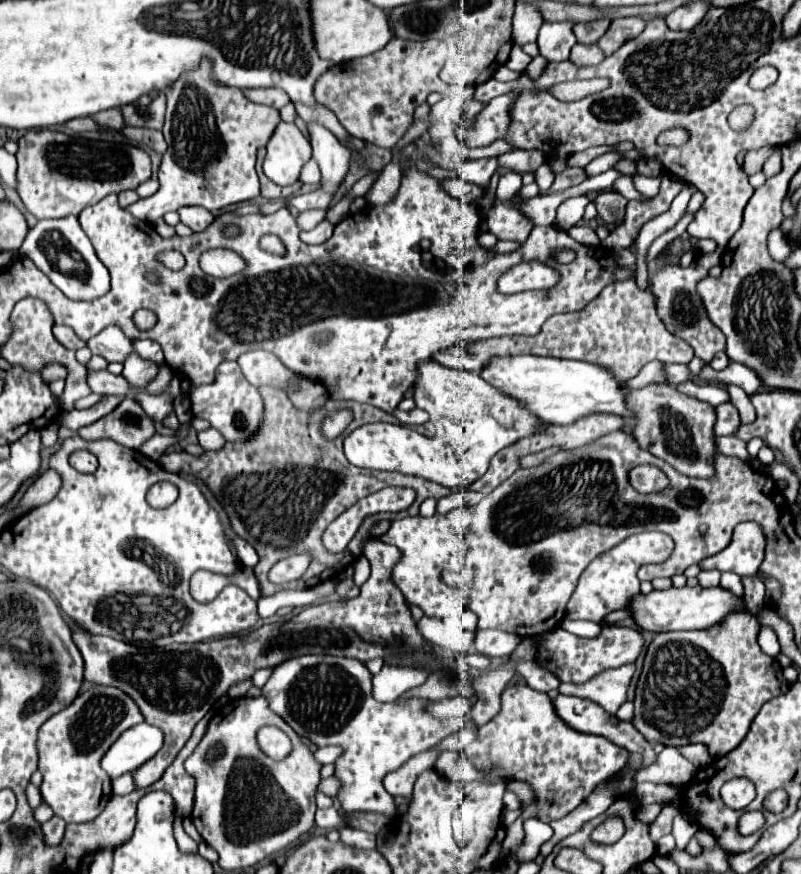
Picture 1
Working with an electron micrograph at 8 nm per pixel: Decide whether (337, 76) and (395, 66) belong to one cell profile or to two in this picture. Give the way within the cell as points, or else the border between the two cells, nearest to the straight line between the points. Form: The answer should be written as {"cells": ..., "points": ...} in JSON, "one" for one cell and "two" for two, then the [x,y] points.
{"cells":"one","points":[[395,75]]}

